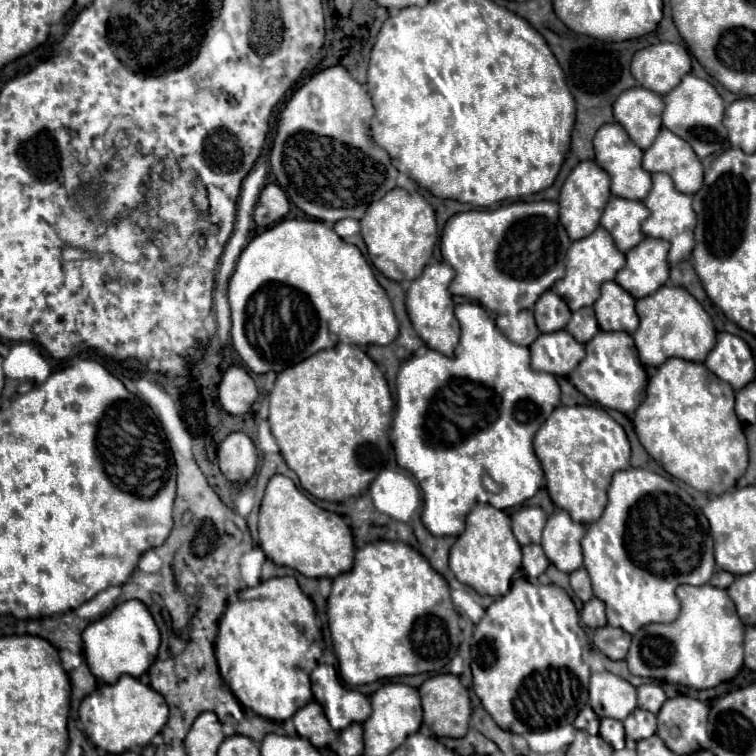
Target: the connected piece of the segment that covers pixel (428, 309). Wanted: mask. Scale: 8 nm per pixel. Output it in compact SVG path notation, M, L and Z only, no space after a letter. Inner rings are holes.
M434 263L424 269L424 273L410 283L410 289L406 291L406 309L412 319L412 325L416 333L422 337L422 341L444 355L452 355L452 349L456 347L456 341L460 337L460 327L454 317L454 303L452 295L448 291L448 285L454 277L454 269L448 263Z

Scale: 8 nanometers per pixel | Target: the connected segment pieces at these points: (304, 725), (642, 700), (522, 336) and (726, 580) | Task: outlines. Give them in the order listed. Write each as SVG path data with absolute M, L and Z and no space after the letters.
M310 701L308 705L304 705L304 709L300 709L292 717L292 721L298 735L312 741L312 745L316 745L318 749L338 739L338 733L328 725L328 719L324 717L324 709L318 701Z
M646 683L638 687L638 707L648 709L650 713L658 713L664 705L666 695L658 683Z
M518 311L518 313L508 313L508 315L498 315L496 325L510 341L514 341L518 345L530 345L540 333L538 327L536 327L532 311Z
M716 571L714 573L714 577L710 579L710 585L714 585L714 587L720 587L720 589L726 589L730 583L734 581L734 575L732 573L728 573L728 571Z

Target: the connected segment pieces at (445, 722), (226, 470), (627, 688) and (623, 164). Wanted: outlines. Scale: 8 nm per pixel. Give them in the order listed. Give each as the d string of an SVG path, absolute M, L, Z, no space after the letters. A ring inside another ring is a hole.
M452 673L434 675L420 685L424 723L436 737L464 737L470 721L470 697Z
M230 433L220 443L218 463L226 479L234 483L248 481L258 465L258 455L252 439L246 433Z
M594 673L590 677L588 705L598 717L624 721L636 707L636 687L614 673Z
M618 123L602 125L594 135L594 149L596 149L596 163L612 177L612 195L638 201L642 201L648 195L648 189L652 189L652 177L648 171L642 169L644 151L636 143L632 143L622 125Z

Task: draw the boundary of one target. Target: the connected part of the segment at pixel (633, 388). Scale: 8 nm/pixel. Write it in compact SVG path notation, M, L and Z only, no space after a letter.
M598 331L596 337L586 343L584 361L580 361L580 365L570 373L568 379L590 401L596 401L608 409L618 409L626 415L630 415L642 403L642 395L648 383L648 375L638 359L634 339L630 333L624 331L620 333Z

